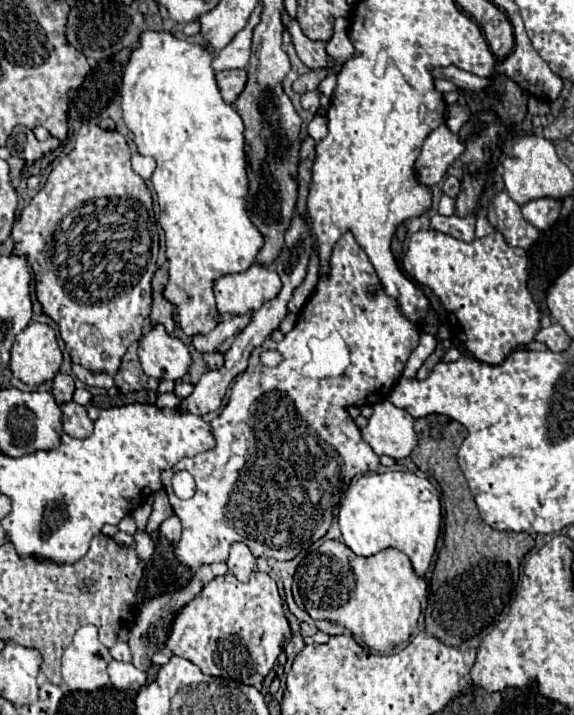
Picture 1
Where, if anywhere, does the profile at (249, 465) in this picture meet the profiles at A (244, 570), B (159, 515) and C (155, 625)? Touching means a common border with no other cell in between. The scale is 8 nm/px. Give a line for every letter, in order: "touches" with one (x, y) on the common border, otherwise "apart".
A: touches (244, 544)
B: touches (168, 500)
C: touches (209, 563)

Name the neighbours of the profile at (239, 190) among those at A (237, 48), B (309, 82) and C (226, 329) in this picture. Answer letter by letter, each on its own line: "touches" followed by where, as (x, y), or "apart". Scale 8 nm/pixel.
A: touches (212, 65)
B: apart
C: touches (207, 332)

